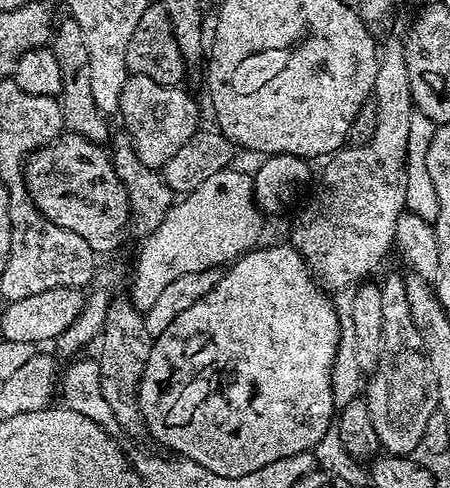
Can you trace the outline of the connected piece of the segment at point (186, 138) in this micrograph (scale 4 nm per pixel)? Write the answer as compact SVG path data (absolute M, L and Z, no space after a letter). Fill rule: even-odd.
M147 75L126 76L123 95L119 95L119 118L135 147L135 155L139 155L147 167L162 169L167 159L171 159L179 147L194 140L199 132L197 124L201 117L197 114L197 105L183 90L176 85L155 83L155 79L147 79Z

